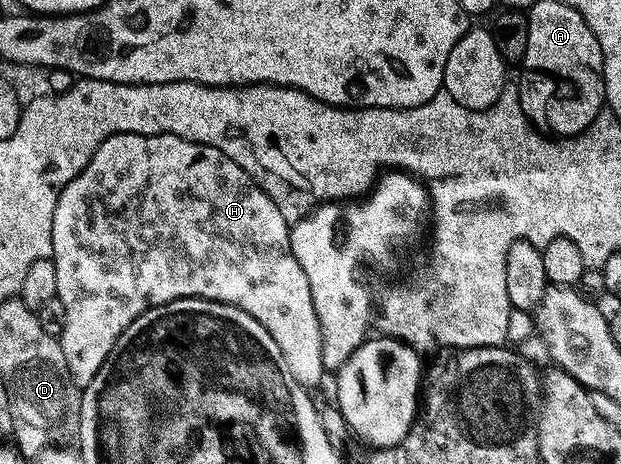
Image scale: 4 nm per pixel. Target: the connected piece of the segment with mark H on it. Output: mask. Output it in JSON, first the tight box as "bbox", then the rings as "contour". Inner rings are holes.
{"bbox":[52,133,328,391],"contour":[[[117,133],[110,137],[96,151],[96,155],[88,163],[88,167],[60,195],[60,203],[56,207],[52,235],[54,236],[53,263],[56,267],[56,283],[58,284],[58,297],[64,303],[68,314],[67,323],[64,326],[64,335],[61,337],[64,359],[68,359],[68,371],[72,379],[79,387],[85,387],[100,375],[100,367],[112,355],[112,347],[144,315],[149,309],[155,309],[161,305],[167,305],[173,301],[188,301],[201,299],[203,301],[215,301],[221,305],[231,305],[256,319],[256,323],[263,325],[276,339],[276,347],[288,359],[288,367],[292,367],[292,375],[296,375],[296,383],[300,383],[305,389],[314,391],[322,381],[322,376],[327,376],[328,371],[324,367],[324,335],[320,331],[320,319],[316,315],[316,303],[312,303],[312,287],[308,287],[308,279],[304,276],[304,269],[300,263],[296,263],[296,255],[292,255],[290,246],[290,231],[292,225],[280,215],[280,207],[268,199],[268,195],[261,189],[251,177],[246,174],[244,167],[240,167],[228,155],[216,151],[211,145],[192,143],[183,137],[174,137],[171,133],[165,133],[159,137],[141,137],[135,133]]]}

